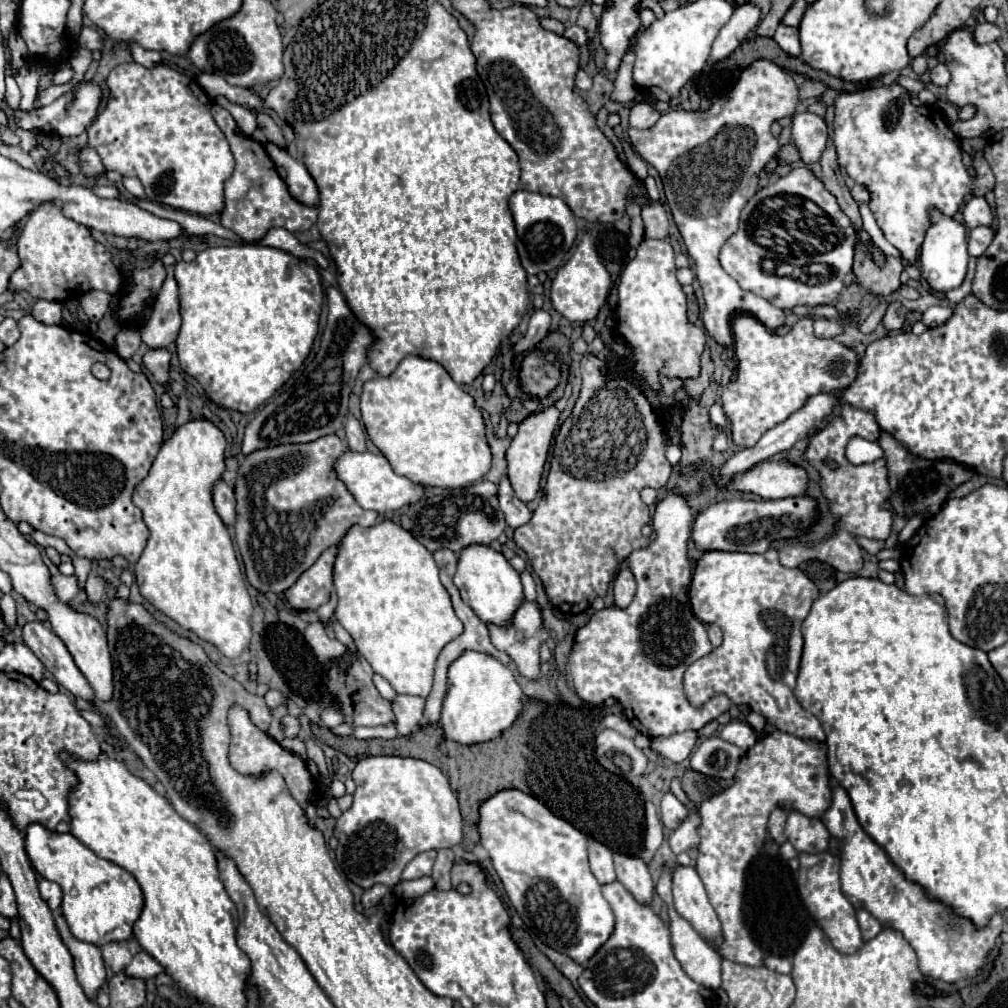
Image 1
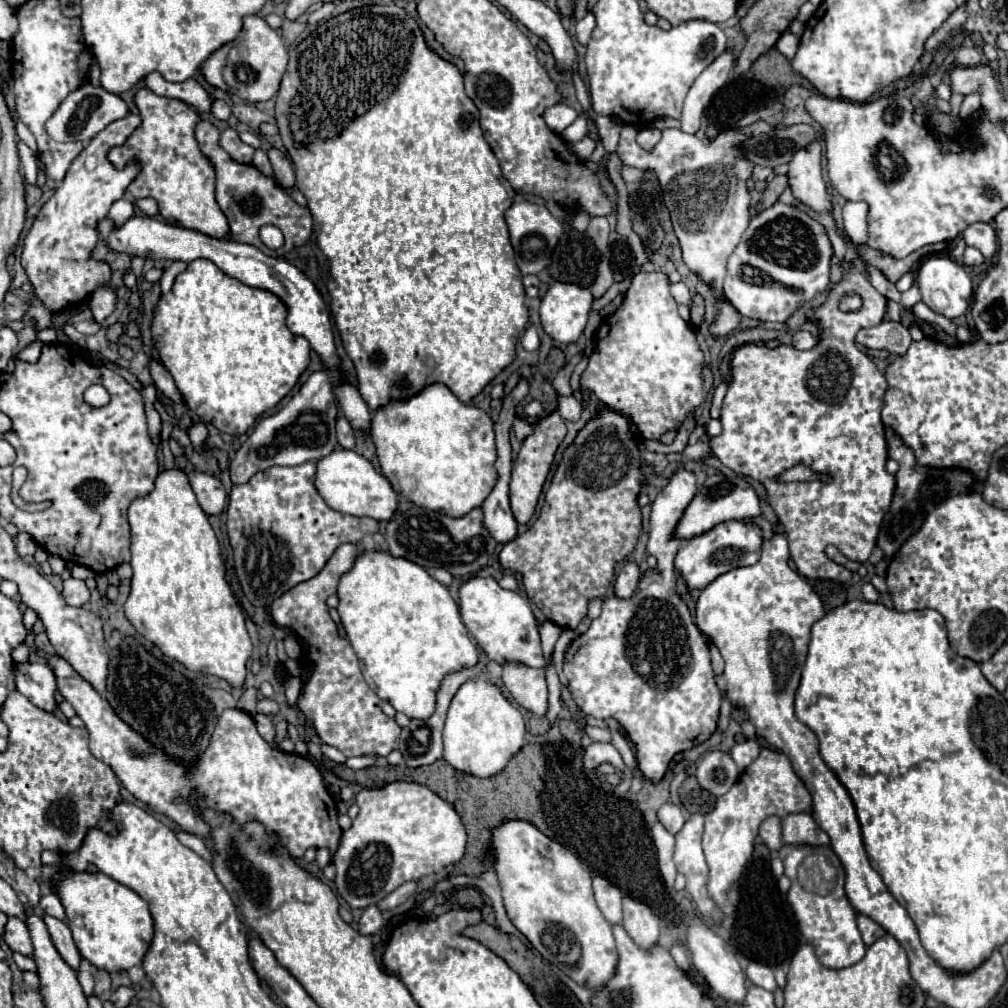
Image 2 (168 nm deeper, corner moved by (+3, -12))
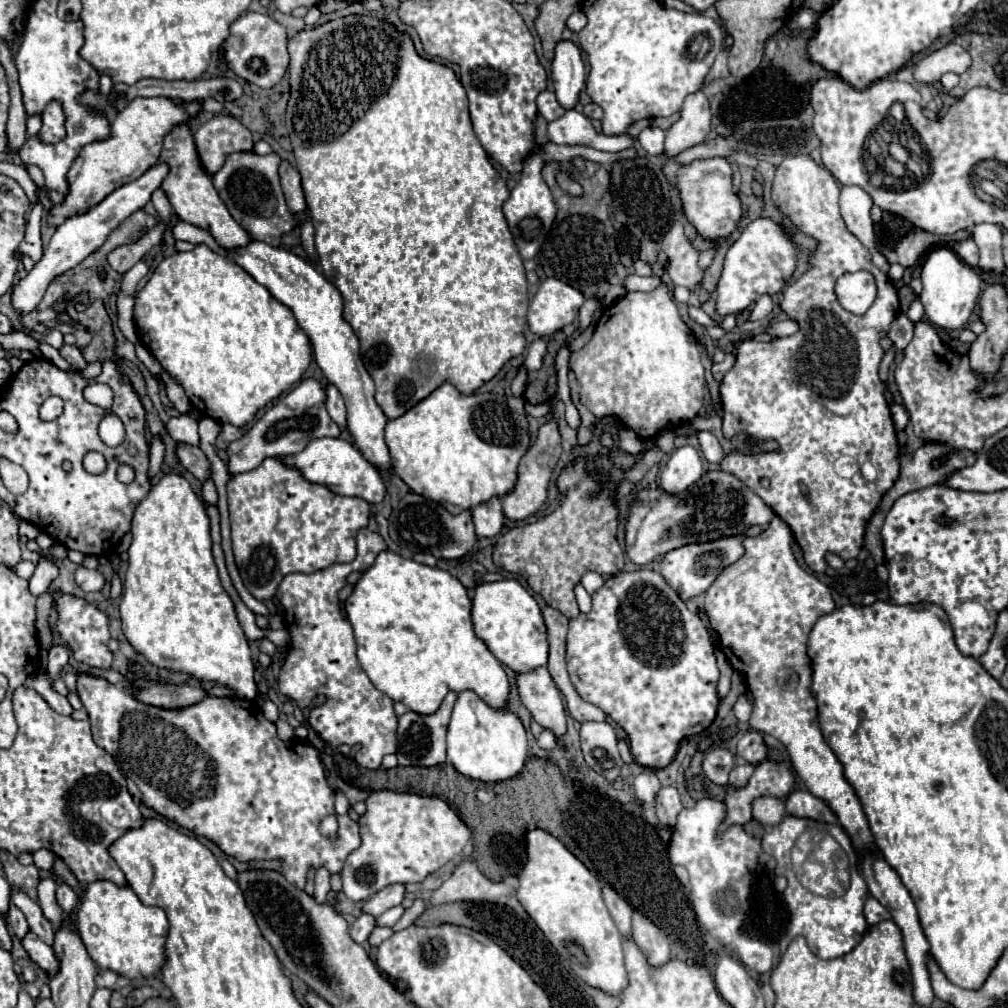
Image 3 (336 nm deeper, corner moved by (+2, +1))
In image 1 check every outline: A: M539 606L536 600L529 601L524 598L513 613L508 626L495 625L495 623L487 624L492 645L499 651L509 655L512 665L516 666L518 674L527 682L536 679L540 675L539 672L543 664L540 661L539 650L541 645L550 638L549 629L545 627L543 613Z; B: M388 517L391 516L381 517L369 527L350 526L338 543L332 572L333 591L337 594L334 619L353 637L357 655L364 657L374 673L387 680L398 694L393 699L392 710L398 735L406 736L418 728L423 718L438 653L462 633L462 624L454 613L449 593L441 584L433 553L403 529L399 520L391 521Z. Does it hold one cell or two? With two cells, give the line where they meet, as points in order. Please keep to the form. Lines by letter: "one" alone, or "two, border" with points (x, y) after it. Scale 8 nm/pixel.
A: one
B: two, border (398, 694), (412, 694), (425, 698)

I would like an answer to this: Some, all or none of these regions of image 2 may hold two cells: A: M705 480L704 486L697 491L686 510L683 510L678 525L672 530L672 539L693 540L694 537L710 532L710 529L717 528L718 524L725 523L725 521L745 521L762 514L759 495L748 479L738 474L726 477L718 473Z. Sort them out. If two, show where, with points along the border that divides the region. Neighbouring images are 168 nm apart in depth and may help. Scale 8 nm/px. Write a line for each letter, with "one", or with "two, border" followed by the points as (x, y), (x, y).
A: one

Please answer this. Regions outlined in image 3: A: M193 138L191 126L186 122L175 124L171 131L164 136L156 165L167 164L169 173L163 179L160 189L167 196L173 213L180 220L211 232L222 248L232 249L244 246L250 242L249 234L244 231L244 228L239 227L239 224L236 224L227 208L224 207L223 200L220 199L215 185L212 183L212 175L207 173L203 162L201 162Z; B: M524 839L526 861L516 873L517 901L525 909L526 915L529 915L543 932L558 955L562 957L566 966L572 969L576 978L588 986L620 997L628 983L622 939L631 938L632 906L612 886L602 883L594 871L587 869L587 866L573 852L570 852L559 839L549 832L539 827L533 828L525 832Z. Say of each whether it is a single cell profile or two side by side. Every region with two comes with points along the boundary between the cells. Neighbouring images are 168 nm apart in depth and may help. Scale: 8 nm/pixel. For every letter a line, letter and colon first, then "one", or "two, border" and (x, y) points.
A: one
B: two, border (602, 883), (600, 891), (603, 903), (623, 937)

